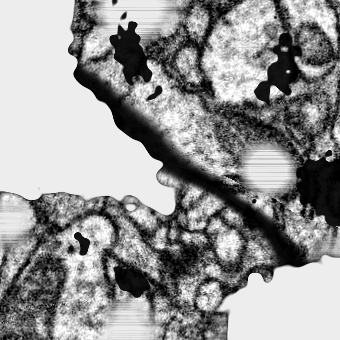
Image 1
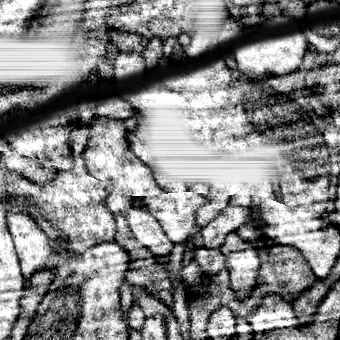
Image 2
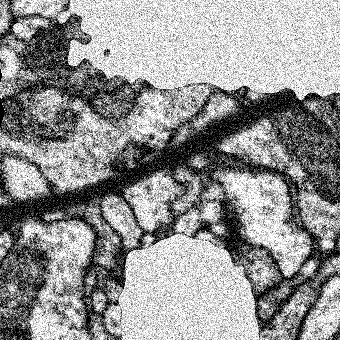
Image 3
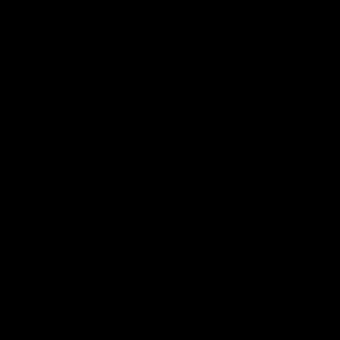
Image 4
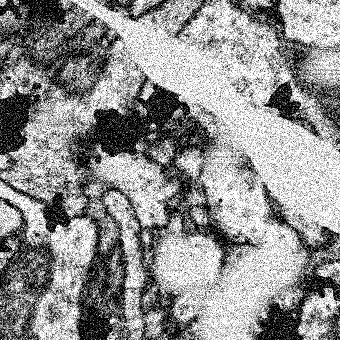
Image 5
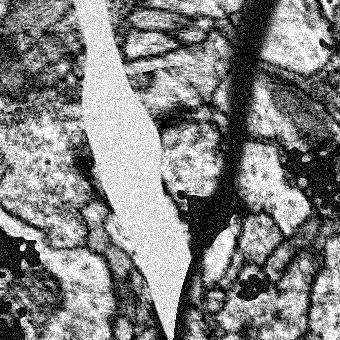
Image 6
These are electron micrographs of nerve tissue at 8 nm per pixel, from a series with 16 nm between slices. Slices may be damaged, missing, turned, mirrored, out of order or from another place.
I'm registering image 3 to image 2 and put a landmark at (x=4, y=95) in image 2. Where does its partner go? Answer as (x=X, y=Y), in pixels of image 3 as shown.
(x=34, y=69)

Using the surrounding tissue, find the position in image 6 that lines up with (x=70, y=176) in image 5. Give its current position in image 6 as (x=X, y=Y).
(x=68, y=193)

